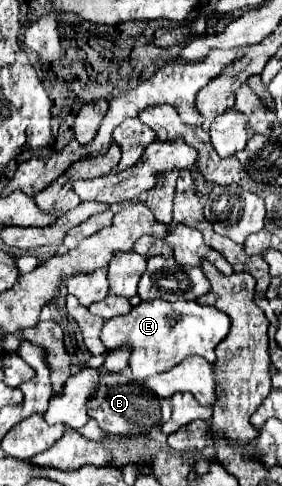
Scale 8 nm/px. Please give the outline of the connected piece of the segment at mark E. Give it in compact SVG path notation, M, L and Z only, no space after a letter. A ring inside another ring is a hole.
M142 301L132 307L128 317L112 317L102 327L100 339L106 349L132 345L130 369L136 381L162 373L190 355L200 355L210 363L216 361L214 347L228 335L230 329L228 315L218 309L198 305L196 301L176 301L170 311L174 311L174 315L168 315L168 301Z

